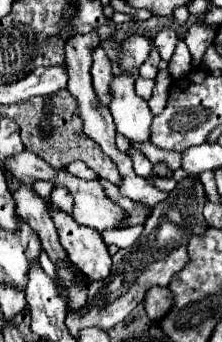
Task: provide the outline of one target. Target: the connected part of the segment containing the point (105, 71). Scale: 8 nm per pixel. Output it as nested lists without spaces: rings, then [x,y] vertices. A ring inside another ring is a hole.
[[[101,46],[93,48],[93,68],[91,68],[91,76],[93,76],[93,88],[97,92],[97,98],[103,106],[109,106],[111,102],[111,94],[109,94],[109,82],[113,78],[113,70],[111,70],[111,60],[107,58],[105,50]]]

